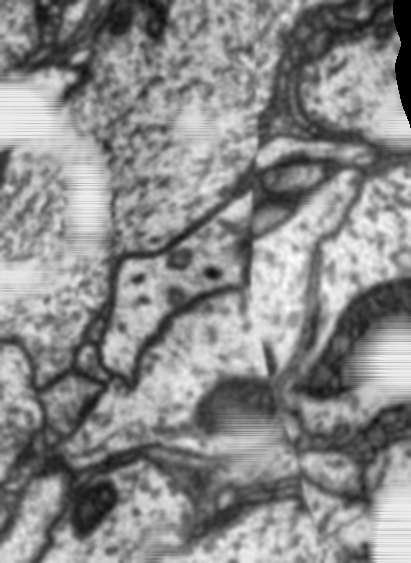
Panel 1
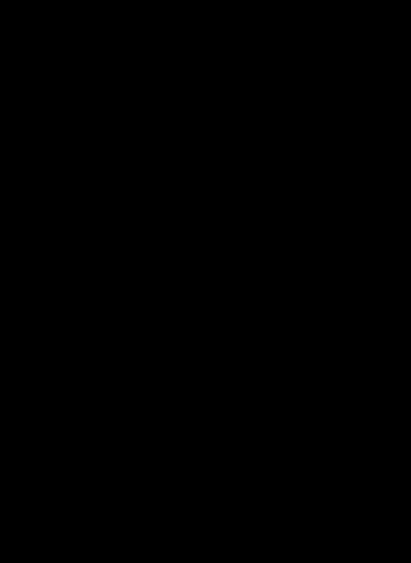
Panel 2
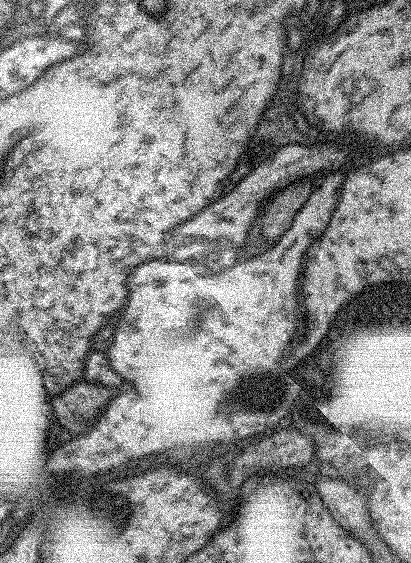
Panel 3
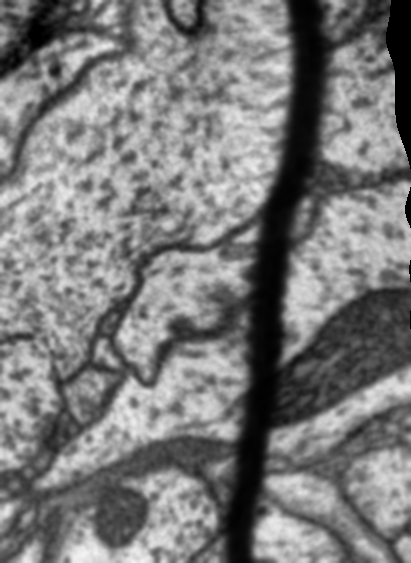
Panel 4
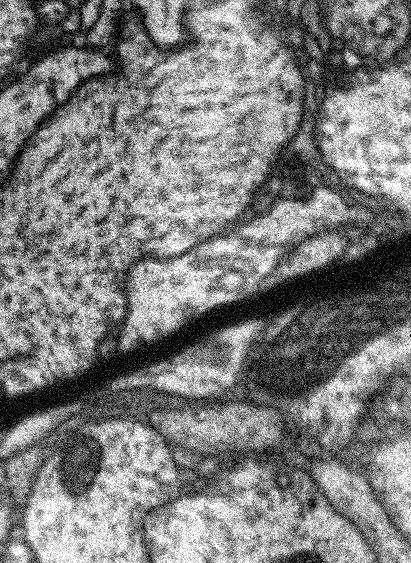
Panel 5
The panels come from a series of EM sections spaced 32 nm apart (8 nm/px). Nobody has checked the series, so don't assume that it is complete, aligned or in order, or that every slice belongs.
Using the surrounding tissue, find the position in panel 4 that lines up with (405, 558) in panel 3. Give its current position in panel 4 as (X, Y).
(381, 533)

